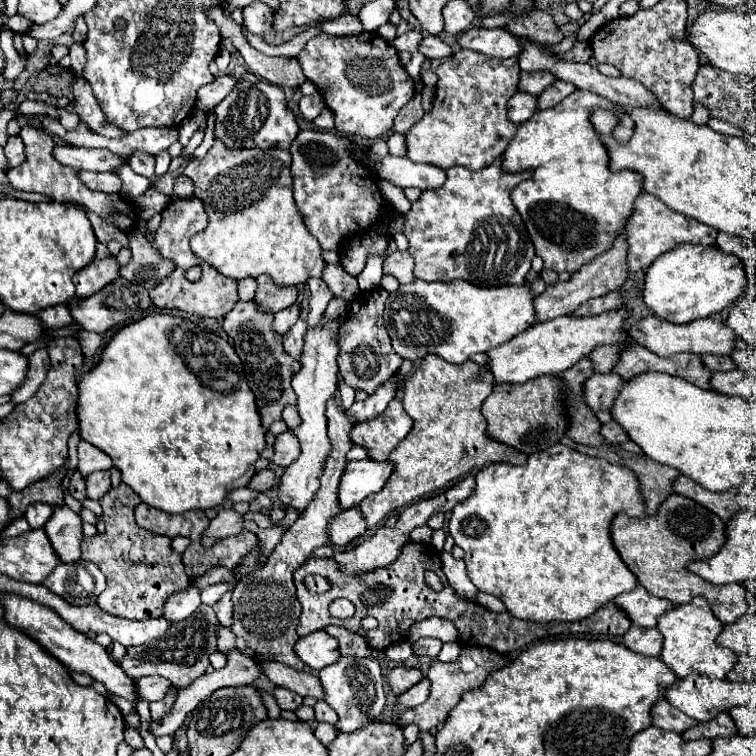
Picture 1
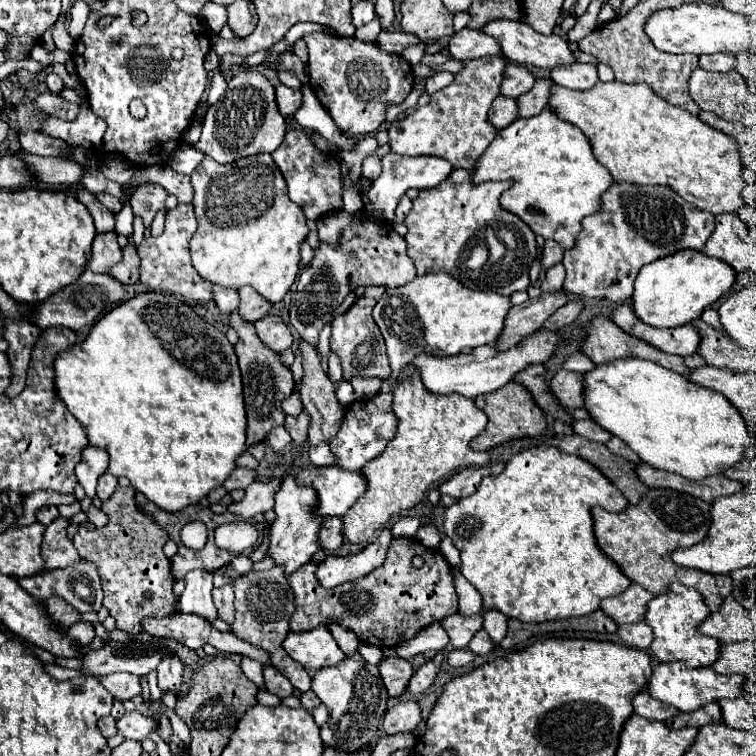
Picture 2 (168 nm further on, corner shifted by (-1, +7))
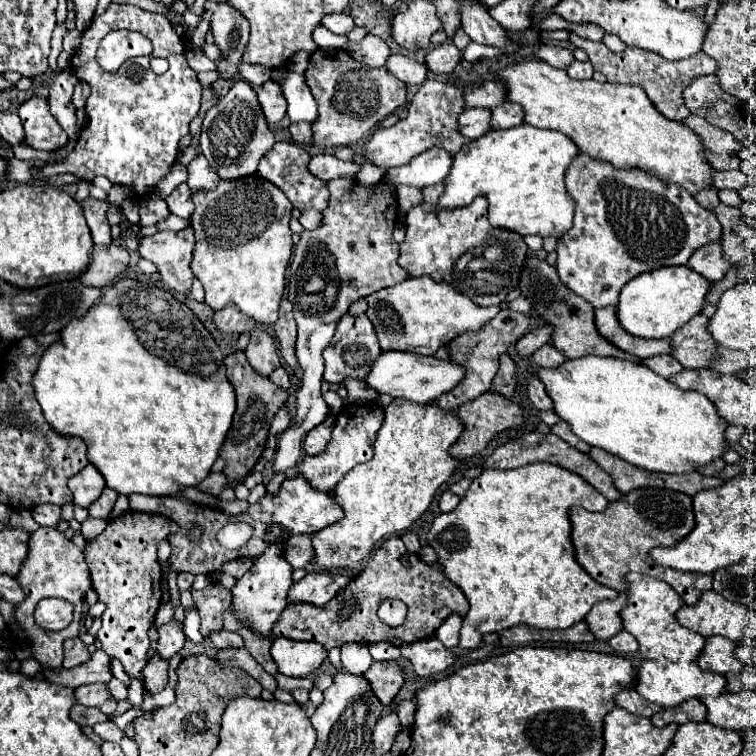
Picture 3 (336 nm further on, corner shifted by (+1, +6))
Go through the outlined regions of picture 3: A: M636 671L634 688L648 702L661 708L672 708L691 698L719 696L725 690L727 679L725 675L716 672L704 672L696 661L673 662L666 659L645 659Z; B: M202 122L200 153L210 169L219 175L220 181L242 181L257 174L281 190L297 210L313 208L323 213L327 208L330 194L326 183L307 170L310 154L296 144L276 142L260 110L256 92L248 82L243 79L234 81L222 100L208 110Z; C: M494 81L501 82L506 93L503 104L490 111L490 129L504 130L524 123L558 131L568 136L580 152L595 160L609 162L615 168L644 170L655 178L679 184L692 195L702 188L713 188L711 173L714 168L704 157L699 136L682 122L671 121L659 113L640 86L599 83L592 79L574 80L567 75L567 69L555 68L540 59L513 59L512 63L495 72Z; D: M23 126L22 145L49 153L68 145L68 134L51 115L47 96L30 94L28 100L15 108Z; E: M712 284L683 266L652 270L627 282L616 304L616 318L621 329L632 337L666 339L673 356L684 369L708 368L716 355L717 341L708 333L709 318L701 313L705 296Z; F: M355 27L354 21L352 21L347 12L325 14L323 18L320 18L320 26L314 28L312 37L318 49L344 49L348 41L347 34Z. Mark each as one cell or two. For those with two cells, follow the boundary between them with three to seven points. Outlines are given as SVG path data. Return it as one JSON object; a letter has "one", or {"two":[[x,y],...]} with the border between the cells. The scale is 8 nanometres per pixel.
{"A":"one","B":{"two":[[276,143],[260,158],[256,167],[256,173]]},"C":{"two":[[504,102],[510,101],[521,108],[522,122]]},"D":"one","E":{"two":[[700,313],[693,315],[666,339]]},"F":{"two":[[320,25],[334,33],[346,36]]}}

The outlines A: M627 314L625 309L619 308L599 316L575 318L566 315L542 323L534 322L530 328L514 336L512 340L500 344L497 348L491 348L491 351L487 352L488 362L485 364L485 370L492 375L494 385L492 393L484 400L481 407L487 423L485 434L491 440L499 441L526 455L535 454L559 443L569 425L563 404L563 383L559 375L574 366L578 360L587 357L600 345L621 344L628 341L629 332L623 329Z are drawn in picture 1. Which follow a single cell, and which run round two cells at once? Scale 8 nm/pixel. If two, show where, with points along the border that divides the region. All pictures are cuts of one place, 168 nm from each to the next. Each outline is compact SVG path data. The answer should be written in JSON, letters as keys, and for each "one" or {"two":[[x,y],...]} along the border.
{"A":{"two":[[558,376],[540,375],[522,383],[506,382],[494,385]]}}

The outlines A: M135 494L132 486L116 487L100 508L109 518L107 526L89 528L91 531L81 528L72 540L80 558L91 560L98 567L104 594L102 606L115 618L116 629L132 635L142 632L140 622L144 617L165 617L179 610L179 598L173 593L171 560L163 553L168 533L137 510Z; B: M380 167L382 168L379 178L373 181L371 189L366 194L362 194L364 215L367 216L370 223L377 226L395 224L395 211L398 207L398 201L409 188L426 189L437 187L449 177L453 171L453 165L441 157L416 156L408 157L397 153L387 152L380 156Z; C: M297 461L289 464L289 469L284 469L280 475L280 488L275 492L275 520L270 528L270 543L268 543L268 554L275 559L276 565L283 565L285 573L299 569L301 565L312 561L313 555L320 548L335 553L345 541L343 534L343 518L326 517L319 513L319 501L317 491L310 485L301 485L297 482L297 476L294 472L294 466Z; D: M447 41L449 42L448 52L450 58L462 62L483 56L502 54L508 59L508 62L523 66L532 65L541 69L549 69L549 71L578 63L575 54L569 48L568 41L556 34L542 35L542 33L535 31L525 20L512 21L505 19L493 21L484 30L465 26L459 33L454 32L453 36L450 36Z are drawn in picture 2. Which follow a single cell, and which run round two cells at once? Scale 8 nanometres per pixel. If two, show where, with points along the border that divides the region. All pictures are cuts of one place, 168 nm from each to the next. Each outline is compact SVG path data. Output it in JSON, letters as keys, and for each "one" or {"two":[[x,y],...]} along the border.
{"A":"one","B":"one","C":{"two":[[326,517],[318,532],[320,547]]},"D":{"two":[[483,32],[490,34],[500,43],[502,53]]}}

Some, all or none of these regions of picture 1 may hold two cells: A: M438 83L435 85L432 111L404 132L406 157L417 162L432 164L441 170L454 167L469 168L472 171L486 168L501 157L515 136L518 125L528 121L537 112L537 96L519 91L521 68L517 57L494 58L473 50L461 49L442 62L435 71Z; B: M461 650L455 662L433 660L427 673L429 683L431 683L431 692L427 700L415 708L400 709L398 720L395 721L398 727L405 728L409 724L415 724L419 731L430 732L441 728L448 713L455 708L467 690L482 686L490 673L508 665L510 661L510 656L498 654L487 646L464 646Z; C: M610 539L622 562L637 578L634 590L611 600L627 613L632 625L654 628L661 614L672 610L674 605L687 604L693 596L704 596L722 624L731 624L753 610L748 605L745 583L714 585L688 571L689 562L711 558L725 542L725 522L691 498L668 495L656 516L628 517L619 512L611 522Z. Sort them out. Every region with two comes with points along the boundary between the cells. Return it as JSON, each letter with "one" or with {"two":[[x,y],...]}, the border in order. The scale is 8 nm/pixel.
{"A":{"two":[[519,91],[507,102],[506,109],[507,118],[517,125]]},"B":"one","C":{"two":[[637,585],[640,584],[652,595],[665,597],[674,604]]}}

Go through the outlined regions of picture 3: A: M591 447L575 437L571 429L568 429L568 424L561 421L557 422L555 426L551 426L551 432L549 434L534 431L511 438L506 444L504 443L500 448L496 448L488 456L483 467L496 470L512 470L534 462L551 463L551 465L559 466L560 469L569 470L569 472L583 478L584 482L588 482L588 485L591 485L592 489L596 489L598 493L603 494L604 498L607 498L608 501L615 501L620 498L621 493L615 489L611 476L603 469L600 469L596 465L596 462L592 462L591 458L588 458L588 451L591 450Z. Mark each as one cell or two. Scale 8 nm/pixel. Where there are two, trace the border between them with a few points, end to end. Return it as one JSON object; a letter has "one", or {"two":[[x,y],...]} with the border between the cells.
{"A":{"two":[[550,433],[569,444],[587,454]]}}

